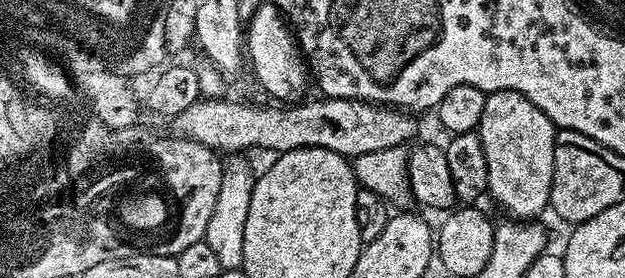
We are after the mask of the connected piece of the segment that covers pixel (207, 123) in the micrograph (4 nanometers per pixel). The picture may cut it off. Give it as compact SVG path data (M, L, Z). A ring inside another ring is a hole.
M331 96L313 100L310 104L297 102L292 106L263 108L259 104L236 104L233 100L225 99L202 98L187 110L183 110L183 114L175 120L176 135L186 140L199 142L208 148L220 150L225 154L241 154L246 151L244 148L266 148L267 151L273 152L272 154L290 152L296 148L326 148L340 156L356 158L363 154L371 154L375 150L408 145L408 140L417 132L418 117L416 115L384 104L370 104L368 100L348 100Z

